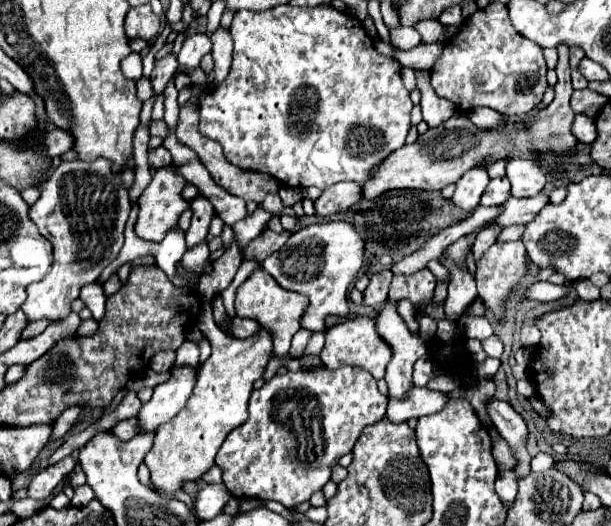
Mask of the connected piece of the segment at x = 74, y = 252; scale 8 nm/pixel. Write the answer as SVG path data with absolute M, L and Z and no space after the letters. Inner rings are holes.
M94 159L92 163L62 161L42 185L40 199L30 207L30 219L54 245L54 263L42 281L28 285L28 299L22 303L28 321L42 317L50 321L64 319L80 287L98 279L102 269L120 253L124 225L132 207L120 175L110 165L108 159Z

